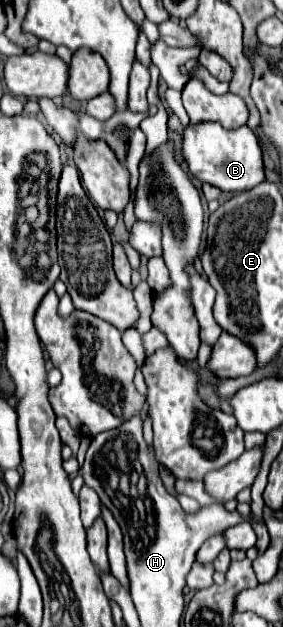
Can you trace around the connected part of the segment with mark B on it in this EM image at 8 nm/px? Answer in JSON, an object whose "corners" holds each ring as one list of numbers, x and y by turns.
{"corners":[[201,123,189,125,183,135,181,153,187,161,187,169,203,183,211,183,227,193,241,193,257,187,265,181,263,167,263,151,257,135,247,127,239,127,233,131,223,129,217,123]]}

